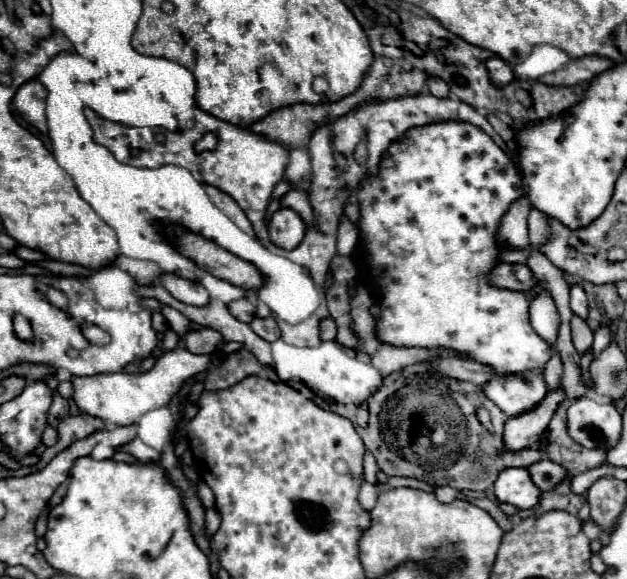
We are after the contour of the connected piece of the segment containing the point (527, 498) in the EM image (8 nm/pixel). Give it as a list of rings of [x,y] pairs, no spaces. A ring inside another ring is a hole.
[[[526,468],[502,470],[492,488],[498,502],[508,502],[516,508],[532,508],[538,504],[540,490],[532,482]]]

